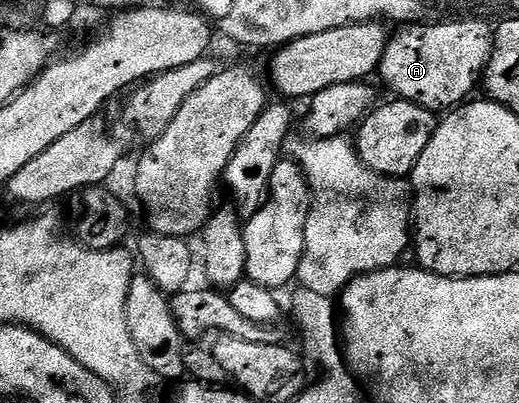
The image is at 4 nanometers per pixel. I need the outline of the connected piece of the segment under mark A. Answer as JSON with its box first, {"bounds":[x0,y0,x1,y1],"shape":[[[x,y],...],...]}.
{"bounds":[379,18,495,112],"shape":[[[481,18],[425,25],[406,25],[390,37],[383,52],[379,78],[397,93],[394,95],[398,99],[414,102],[434,112],[445,112],[462,105],[476,86],[478,89],[493,51],[495,30]]]}

